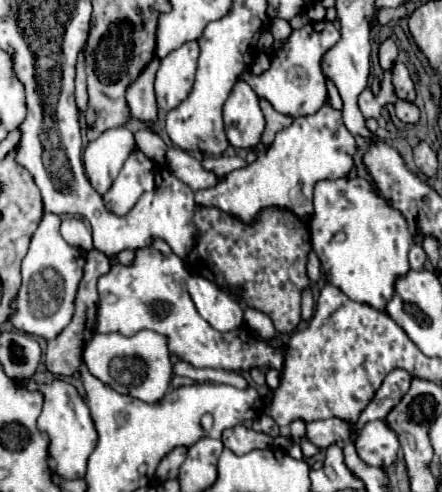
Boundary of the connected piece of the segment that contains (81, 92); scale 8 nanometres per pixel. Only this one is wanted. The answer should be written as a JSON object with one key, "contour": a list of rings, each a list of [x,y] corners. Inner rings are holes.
{"contour":[[[83,54],[77,58],[77,76],[75,76],[75,102],[79,108],[79,114],[87,110],[87,86],[85,86],[85,64]]]}

